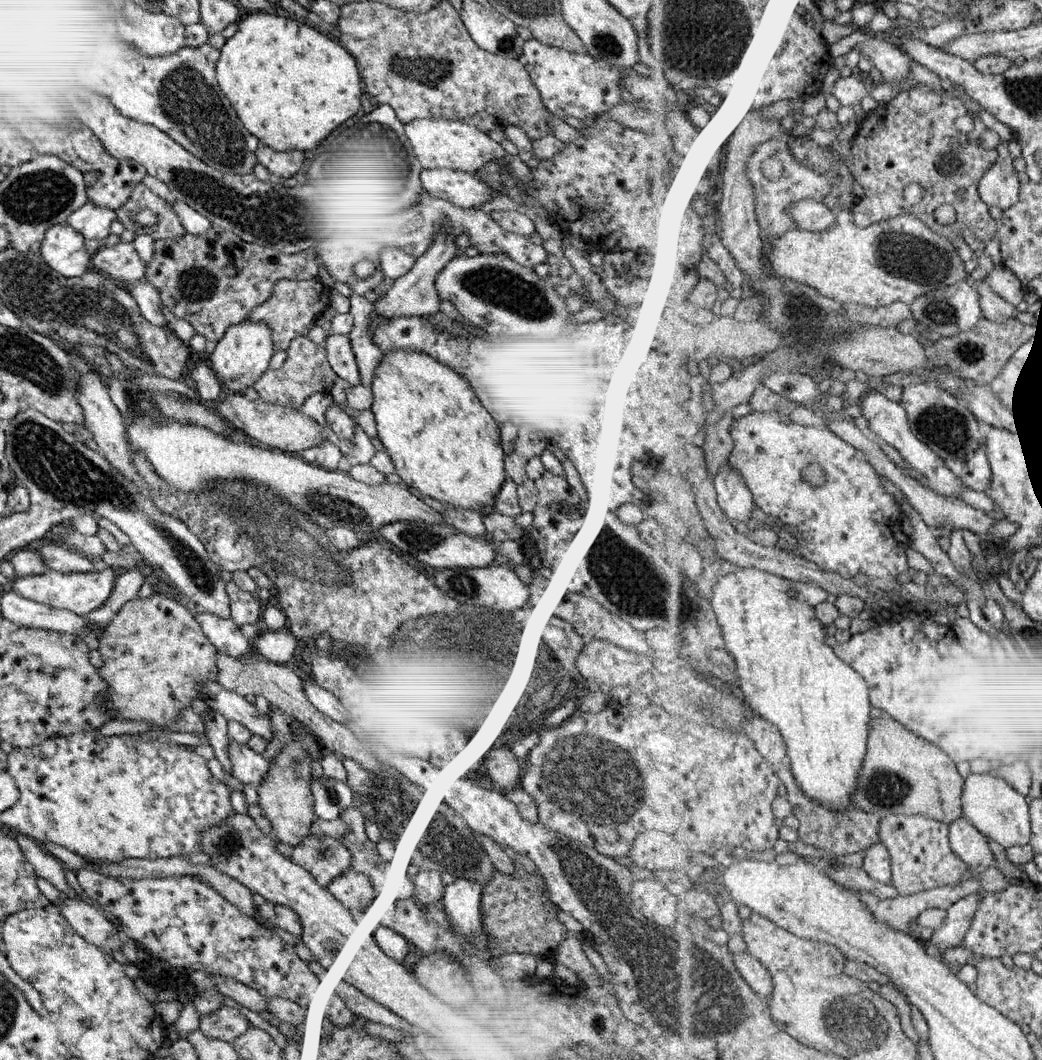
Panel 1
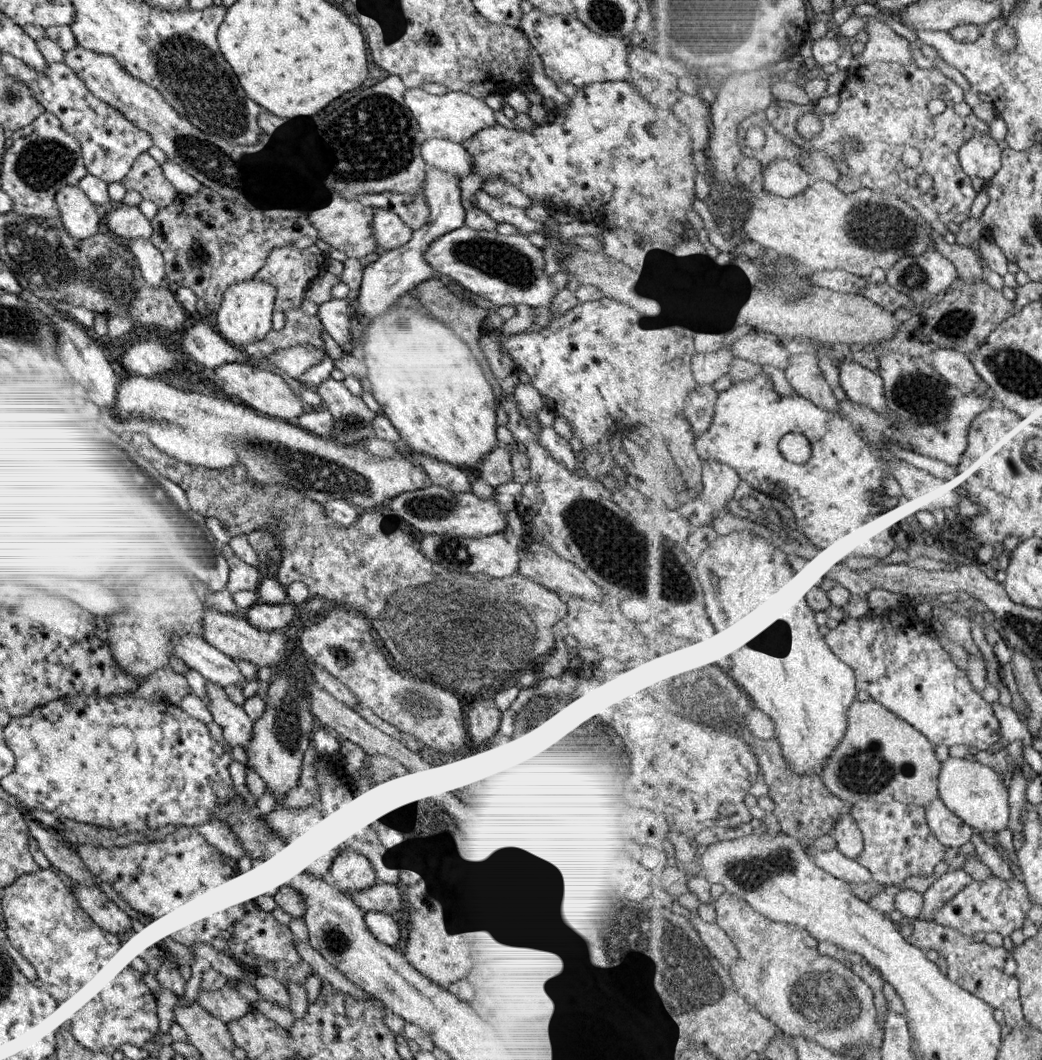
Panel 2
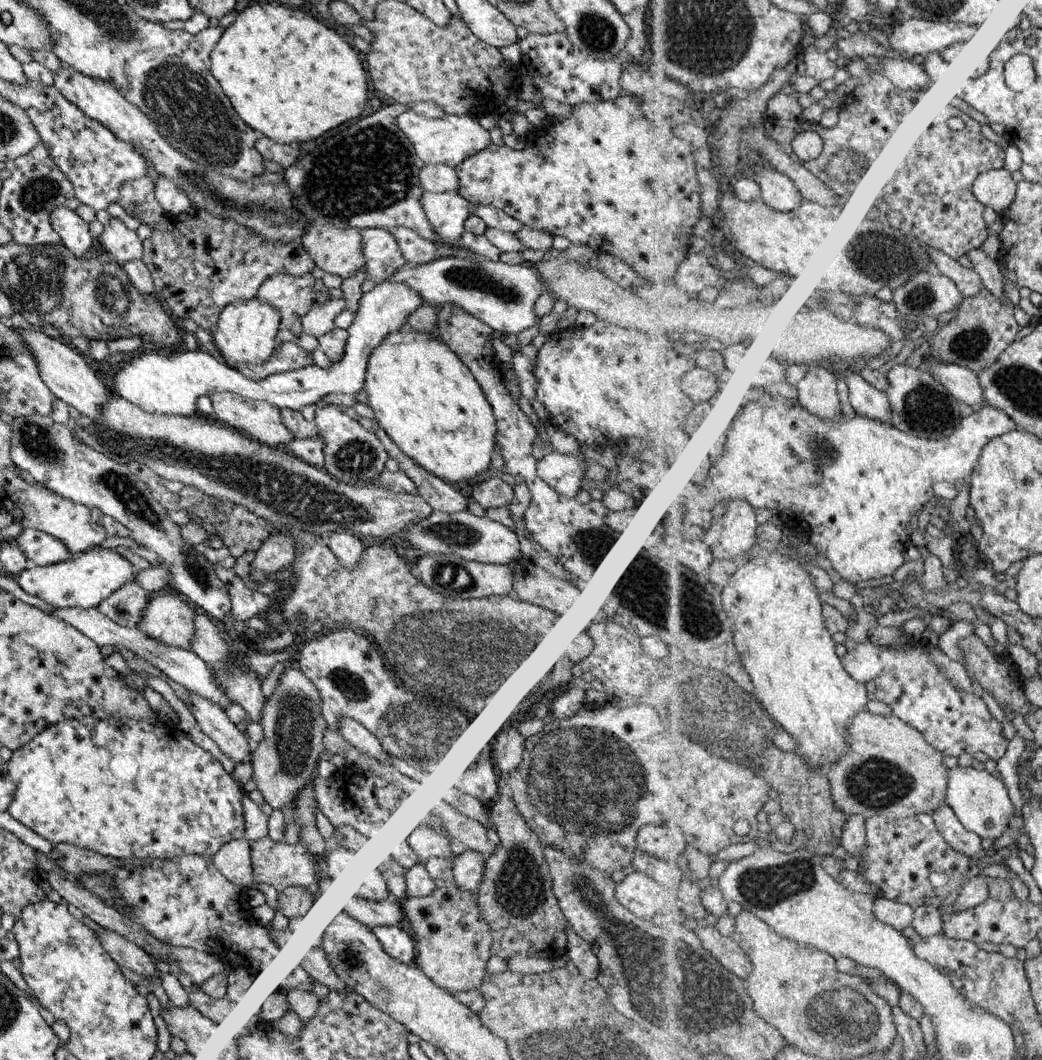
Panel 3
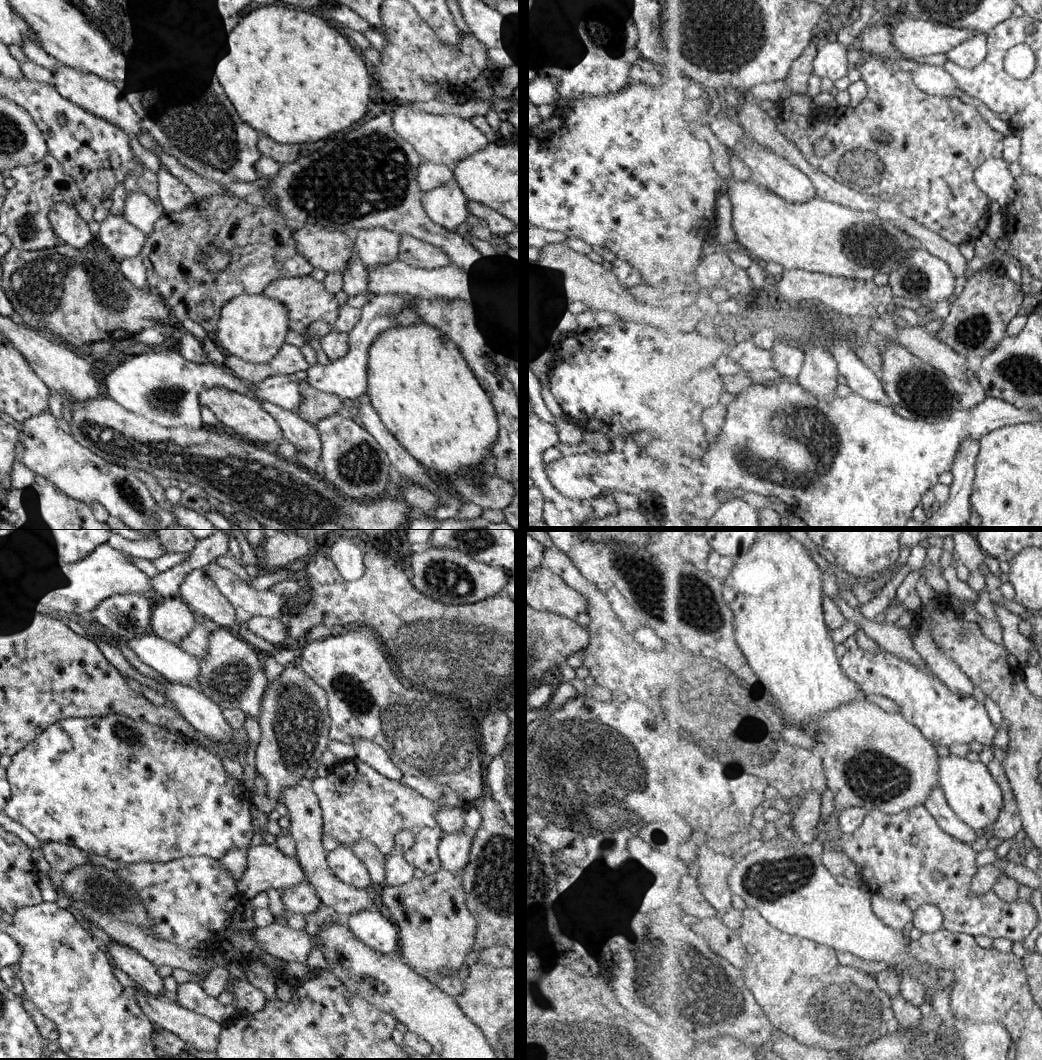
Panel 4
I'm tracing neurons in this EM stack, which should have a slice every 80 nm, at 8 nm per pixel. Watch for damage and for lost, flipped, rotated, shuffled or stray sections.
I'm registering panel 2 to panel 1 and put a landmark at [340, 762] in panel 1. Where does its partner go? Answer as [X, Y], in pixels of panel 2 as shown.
[332, 730]

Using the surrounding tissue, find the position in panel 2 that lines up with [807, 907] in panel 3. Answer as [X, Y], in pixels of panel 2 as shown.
[792, 889]

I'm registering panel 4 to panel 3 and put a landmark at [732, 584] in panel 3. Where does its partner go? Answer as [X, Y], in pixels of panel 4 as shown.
[729, 579]

